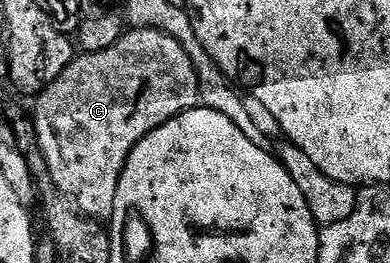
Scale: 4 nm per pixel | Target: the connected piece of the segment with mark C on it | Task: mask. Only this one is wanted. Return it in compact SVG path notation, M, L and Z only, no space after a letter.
M131 28L124 33L120 42L113 44L113 48L105 48L105 52L97 52L96 54L80 53L75 61L67 65L65 72L61 72L61 76L57 76L57 80L53 80L53 84L49 84L46 90L38 95L37 101L39 101L39 103L35 106L33 125L37 135L39 149L42 150L45 160L47 161L49 172L53 176L53 184L57 184L59 190L70 192L73 195L74 205L86 218L107 220L115 213L117 184L121 180L121 172L125 168L125 164L129 160L133 148L142 138L149 132L153 132L161 124L173 120L179 114L184 114L187 110L196 109L196 107L200 105L199 81L197 80L195 66L189 60L185 48L181 48L181 44L176 38L160 30Z

